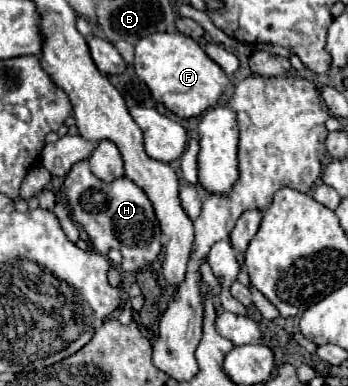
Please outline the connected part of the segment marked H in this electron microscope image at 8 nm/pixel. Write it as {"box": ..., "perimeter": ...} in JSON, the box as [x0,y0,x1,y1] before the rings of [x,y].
{"box":[63,160,165,272],"perimeter":[[[81,160],[73,164],[65,176],[63,192],[71,210],[71,218],[85,230],[91,246],[101,254],[107,254],[111,248],[119,250],[123,256],[121,268],[125,272],[141,270],[159,258],[165,236],[159,228],[151,200],[135,182],[123,176],[107,184],[91,174],[87,160]]]}

